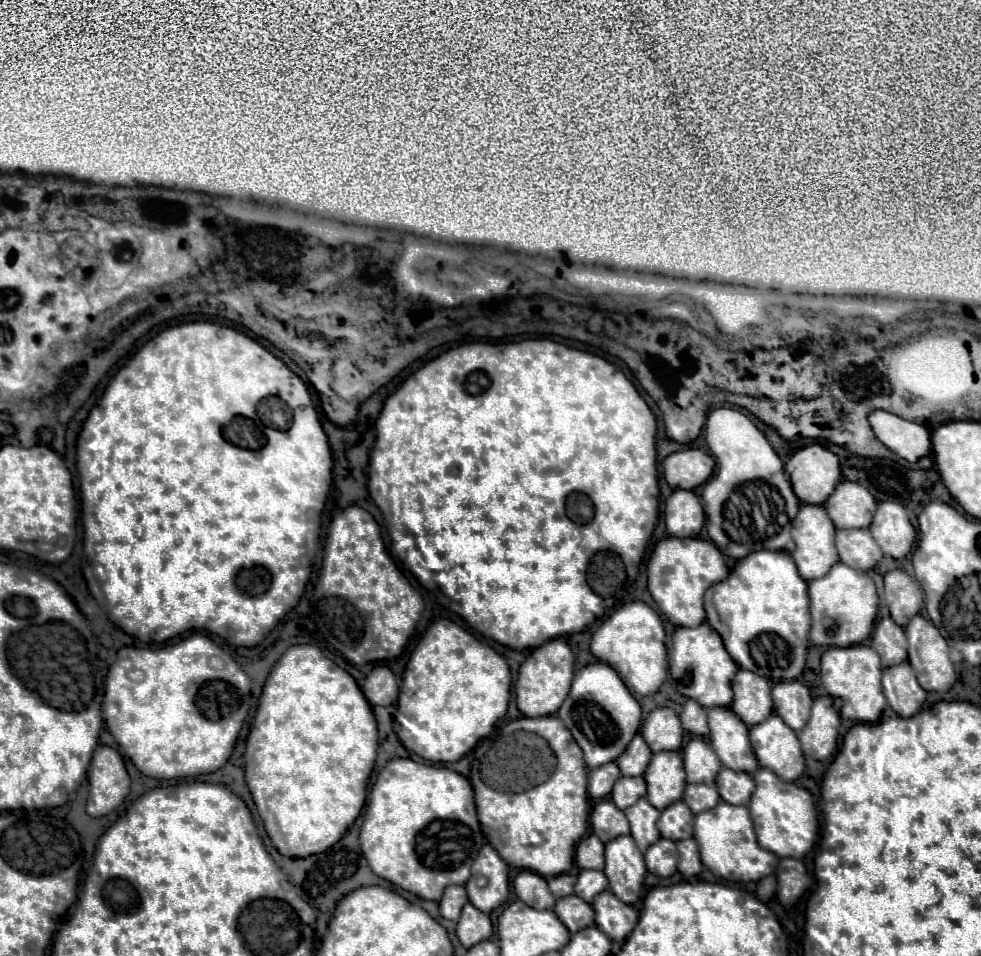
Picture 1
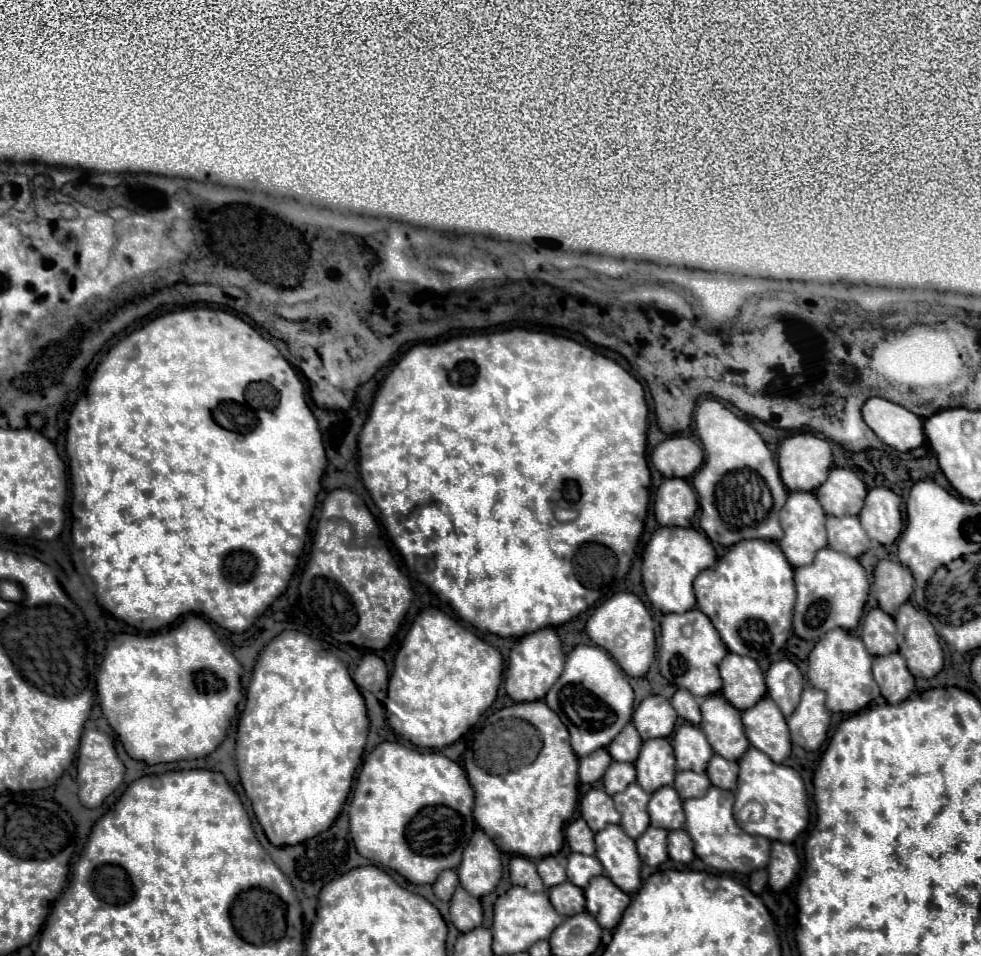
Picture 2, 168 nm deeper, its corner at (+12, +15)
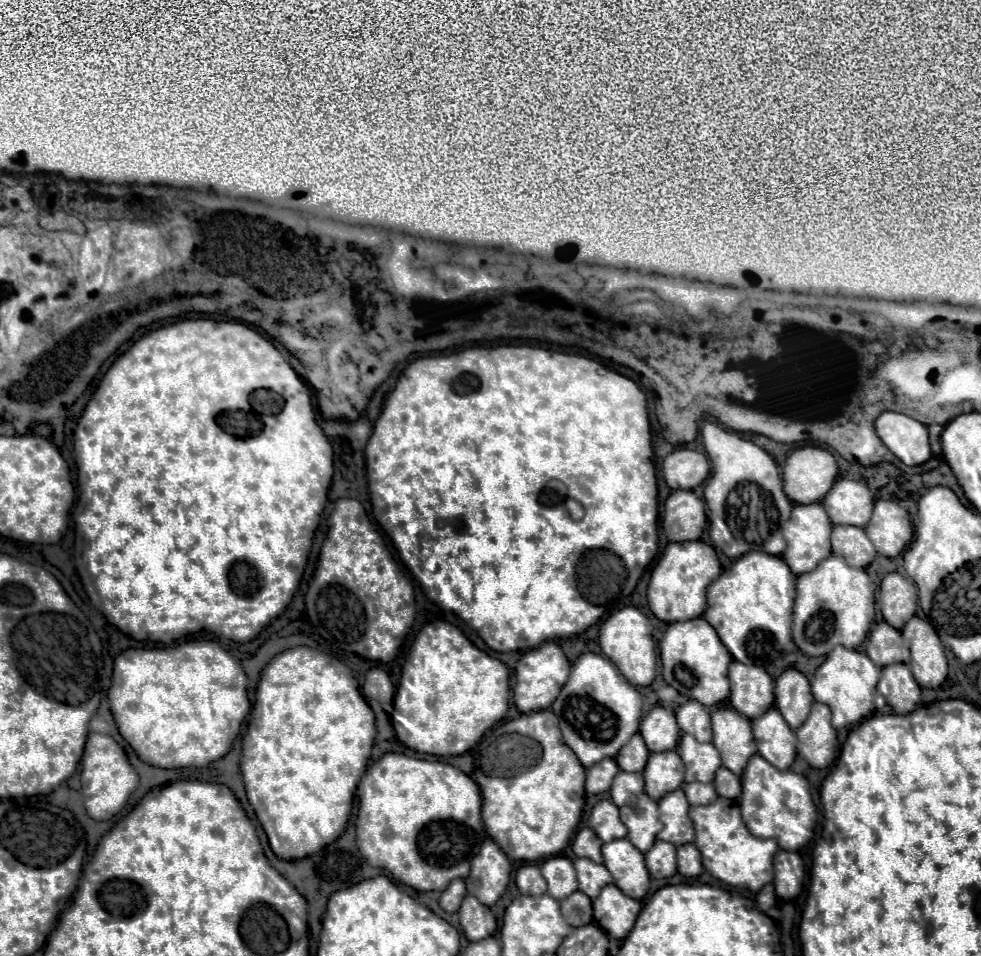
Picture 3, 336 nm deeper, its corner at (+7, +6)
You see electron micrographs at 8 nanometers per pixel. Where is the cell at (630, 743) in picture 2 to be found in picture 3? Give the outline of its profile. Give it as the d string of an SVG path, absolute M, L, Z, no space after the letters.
M636 733L626 745L624 749L620 749L620 753L616 755L616 763L620 765L622 771L642 771L646 761L648 761L648 749L644 745L644 739Z

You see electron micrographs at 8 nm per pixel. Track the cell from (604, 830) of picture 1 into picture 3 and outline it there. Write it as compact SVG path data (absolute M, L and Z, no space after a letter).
M600 801L594 805L590 815L590 827L602 841L626 837L626 827L618 817L618 807L612 801Z

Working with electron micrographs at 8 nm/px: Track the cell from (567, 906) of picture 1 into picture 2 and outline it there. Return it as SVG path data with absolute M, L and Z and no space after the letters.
M563 882L563 884L557 884L555 888L551 888L549 898L551 898L551 904L555 906L555 910L563 916L575 916L585 910L583 890L571 882Z

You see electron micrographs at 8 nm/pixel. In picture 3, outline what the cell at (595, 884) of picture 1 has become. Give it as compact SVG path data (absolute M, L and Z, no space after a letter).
M574 859L574 869L578 873L578 889L592 899L600 893L604 885L612 883L612 875L600 863L588 859Z

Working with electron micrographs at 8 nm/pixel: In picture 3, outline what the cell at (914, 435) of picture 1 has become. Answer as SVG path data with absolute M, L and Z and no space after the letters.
M884 411L874 425L876 435L904 465L922 465L930 459L928 429L920 421L902 413Z

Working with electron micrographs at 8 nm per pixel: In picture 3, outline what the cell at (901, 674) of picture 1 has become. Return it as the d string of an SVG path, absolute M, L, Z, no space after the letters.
M904 663L888 665L882 669L878 691L886 697L886 703L894 709L894 713L900 715L914 711L920 703L920 687Z

